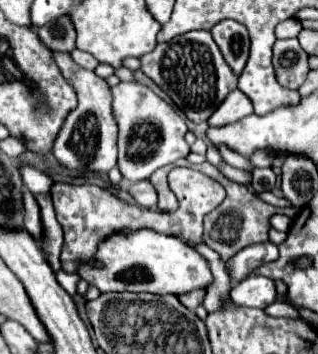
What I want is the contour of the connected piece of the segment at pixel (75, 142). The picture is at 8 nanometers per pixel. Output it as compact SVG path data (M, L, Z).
M55 53L55 63L59 65L69 85L77 91L79 105L67 115L55 139L53 153L61 165L75 171L77 175L85 175L85 173L105 175L117 163L117 121L113 117L113 107L111 107L113 101L111 87L107 85L105 79L97 77L93 71L79 67L69 53Z

